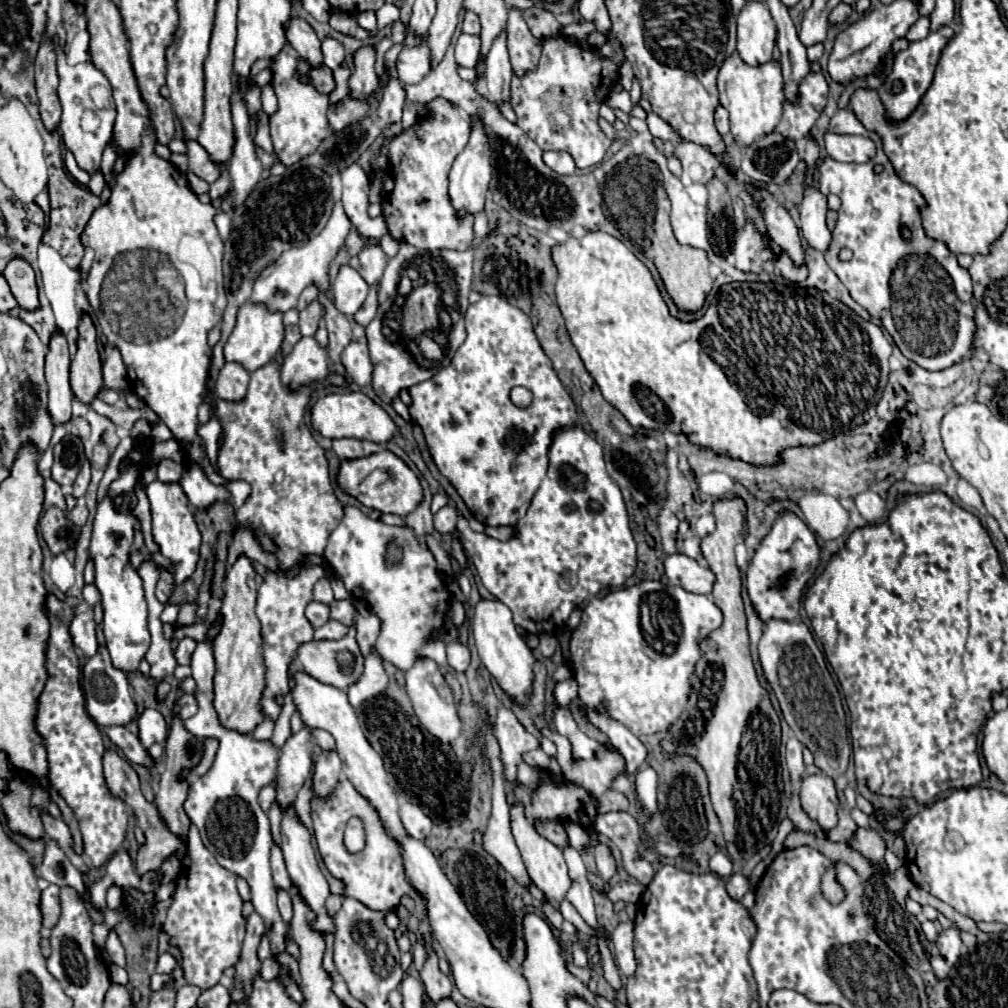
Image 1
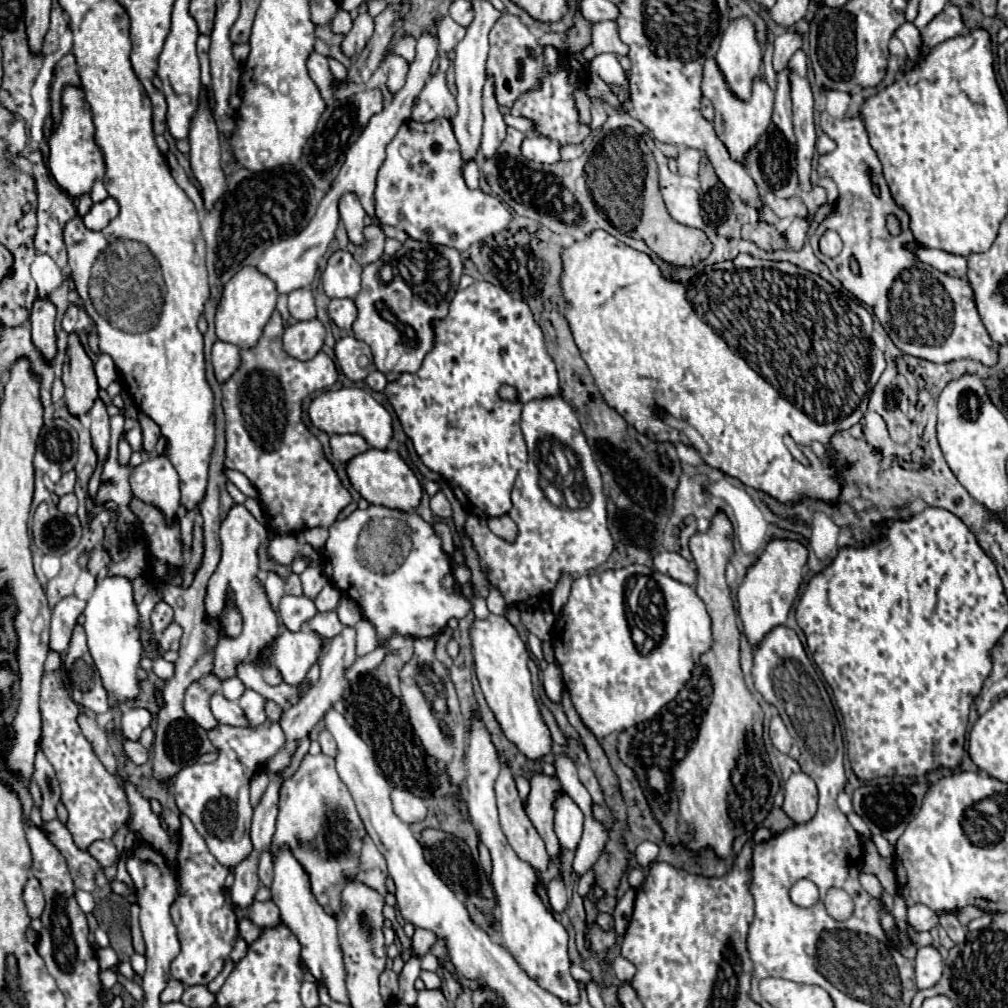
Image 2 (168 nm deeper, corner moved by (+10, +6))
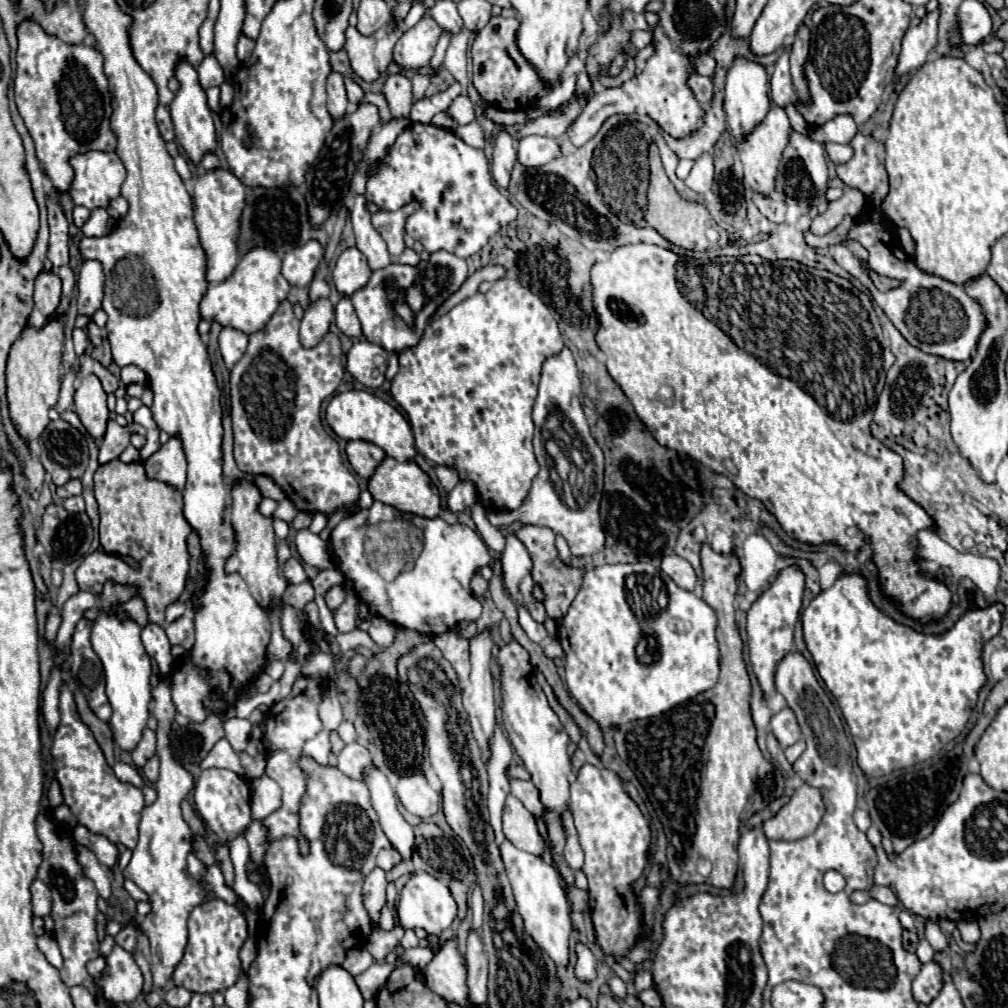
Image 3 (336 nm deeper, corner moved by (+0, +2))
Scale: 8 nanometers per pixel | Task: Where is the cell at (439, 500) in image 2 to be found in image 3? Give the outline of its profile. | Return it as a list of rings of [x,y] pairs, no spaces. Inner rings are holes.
[[[458,481],[458,485],[448,495],[448,509],[452,513],[460,513],[466,507],[472,507],[474,503],[476,503],[476,491],[474,491],[472,483]]]

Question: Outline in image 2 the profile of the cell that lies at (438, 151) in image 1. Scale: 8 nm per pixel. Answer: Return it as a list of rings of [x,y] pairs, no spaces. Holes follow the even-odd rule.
[[[410,119],[402,123],[396,137],[388,143],[384,165],[378,171],[374,191],[374,213],[382,225],[402,229],[416,241],[446,245],[458,251],[466,251],[466,247],[470,247],[472,243],[478,243],[502,231],[512,219],[510,209],[498,197],[488,195],[482,189],[470,189],[466,185],[462,177],[462,155],[458,151],[458,141],[448,119],[434,119],[430,123],[418,123]]]

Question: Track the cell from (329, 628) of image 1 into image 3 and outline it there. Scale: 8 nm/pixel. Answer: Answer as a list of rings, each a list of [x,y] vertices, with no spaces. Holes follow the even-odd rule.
[[[346,587],[346,601],[334,611],[334,621],[340,633],[350,633],[356,629],[356,603],[356,593]]]

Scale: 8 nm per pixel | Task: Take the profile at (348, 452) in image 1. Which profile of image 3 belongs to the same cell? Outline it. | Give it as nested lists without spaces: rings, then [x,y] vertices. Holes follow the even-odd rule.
[[[348,441],[346,443],[346,455],[348,455],[352,469],[360,477],[368,479],[374,473],[374,469],[378,467],[378,463],[384,459],[386,453],[370,441]]]

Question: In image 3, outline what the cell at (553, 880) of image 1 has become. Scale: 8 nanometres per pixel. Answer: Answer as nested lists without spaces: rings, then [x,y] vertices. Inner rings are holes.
[[[508,795],[508,799],[506,799],[502,823],[504,823],[506,839],[512,841],[518,849],[528,851],[538,857],[544,853],[546,841],[538,831],[536,819],[514,795]]]

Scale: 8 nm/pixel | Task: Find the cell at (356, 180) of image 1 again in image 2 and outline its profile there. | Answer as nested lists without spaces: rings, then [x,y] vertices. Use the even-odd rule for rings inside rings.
[[[348,193],[340,199],[340,219],[348,231],[348,239],[354,245],[364,243],[364,235],[362,235],[364,217],[366,217],[366,211],[362,209],[362,205],[354,193]]]

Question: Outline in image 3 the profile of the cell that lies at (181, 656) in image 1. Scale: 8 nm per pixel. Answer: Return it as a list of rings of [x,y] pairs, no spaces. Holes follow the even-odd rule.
[[[180,617],[166,627],[166,635],[172,645],[180,645],[190,651],[194,647],[194,621],[190,617]]]

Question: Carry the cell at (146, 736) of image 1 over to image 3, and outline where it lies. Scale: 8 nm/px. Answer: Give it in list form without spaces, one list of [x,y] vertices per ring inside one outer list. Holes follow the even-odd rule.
[[[144,729],[140,743],[132,749],[132,759],[138,767],[142,767],[156,753],[156,733],[152,729]]]

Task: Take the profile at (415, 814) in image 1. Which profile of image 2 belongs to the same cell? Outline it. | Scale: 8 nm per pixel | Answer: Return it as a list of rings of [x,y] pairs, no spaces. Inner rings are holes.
[[[394,789],[392,791],[392,803],[394,803],[396,815],[404,823],[422,821],[426,817],[426,811],[428,811],[422,797],[416,797],[416,795],[412,795],[410,791],[404,791],[404,789]]]

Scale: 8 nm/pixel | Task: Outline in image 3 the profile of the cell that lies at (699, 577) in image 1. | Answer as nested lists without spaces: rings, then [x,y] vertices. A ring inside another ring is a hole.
[[[668,555],[662,559],[662,571],[682,589],[686,591],[694,591],[696,587],[696,573],[692,569],[692,565],[678,557],[678,555]]]

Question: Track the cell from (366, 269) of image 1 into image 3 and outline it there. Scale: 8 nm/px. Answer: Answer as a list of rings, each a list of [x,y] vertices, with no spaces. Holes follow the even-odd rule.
[[[404,207],[404,211],[394,211],[394,213],[378,211],[376,215],[372,215],[372,225],[386,241],[388,251],[394,259],[404,251],[402,237],[404,237],[404,219],[408,217],[408,211],[412,211],[412,207]]]

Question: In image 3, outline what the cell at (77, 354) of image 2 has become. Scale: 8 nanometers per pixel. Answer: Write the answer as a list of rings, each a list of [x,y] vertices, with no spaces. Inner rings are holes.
[[[94,373],[82,379],[74,395],[74,405],[86,431],[94,439],[102,439],[108,421],[108,405],[106,405],[106,393],[102,389],[102,383]]]

